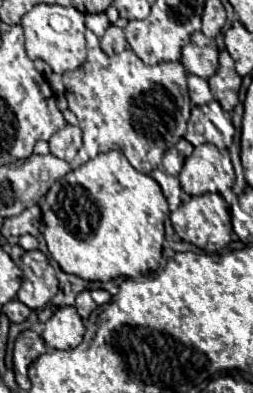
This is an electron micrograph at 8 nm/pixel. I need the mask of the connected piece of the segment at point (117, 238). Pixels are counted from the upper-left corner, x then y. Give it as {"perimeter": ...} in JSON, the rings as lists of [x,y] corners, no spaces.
{"perimeter":[[[120,151],[96,155],[58,179],[46,193],[46,203],[60,219],[62,229],[46,229],[44,239],[52,259],[64,273],[84,281],[116,277],[138,281],[158,269],[168,203],[158,183],[136,171]]]}

